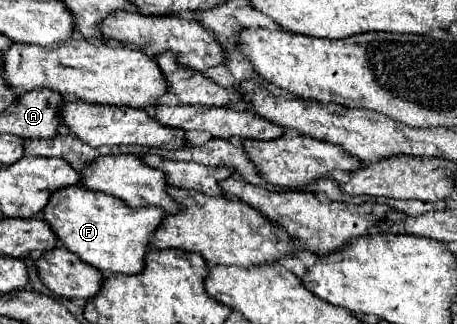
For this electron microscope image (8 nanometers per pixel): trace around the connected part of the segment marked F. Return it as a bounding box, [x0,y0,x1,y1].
[41,185,165,275]

